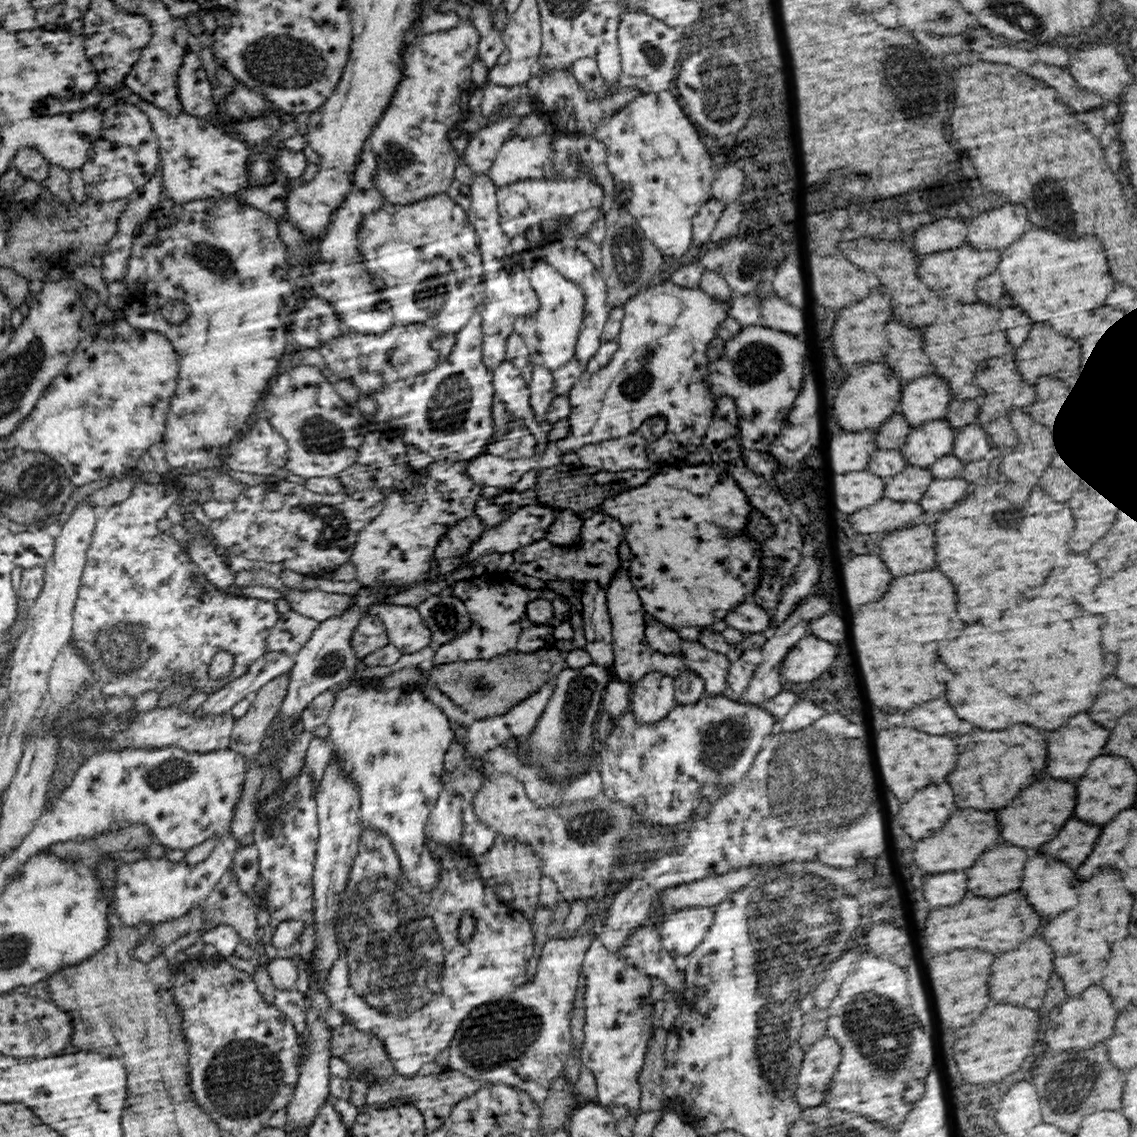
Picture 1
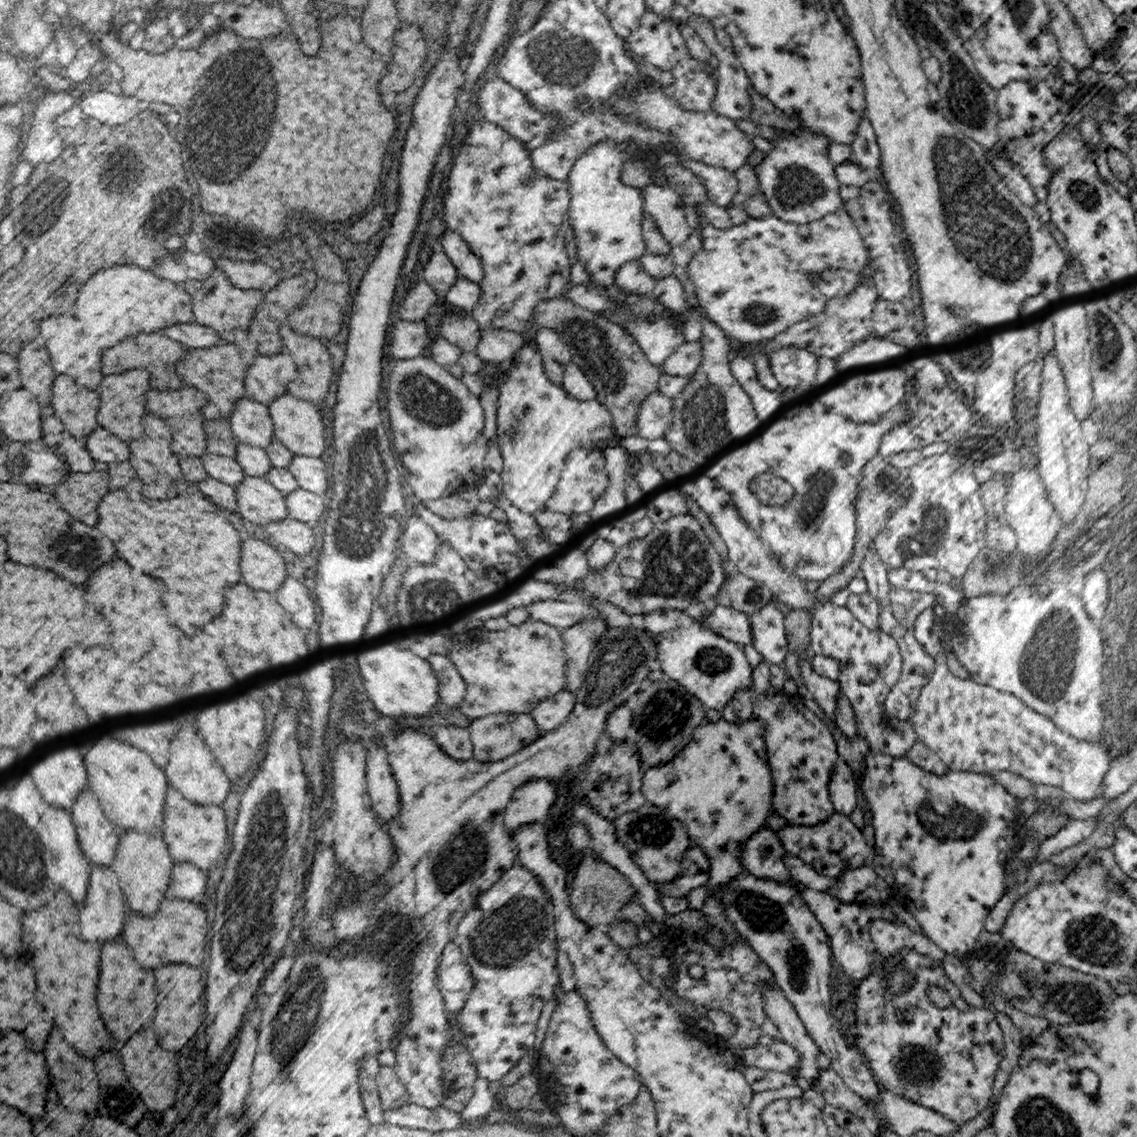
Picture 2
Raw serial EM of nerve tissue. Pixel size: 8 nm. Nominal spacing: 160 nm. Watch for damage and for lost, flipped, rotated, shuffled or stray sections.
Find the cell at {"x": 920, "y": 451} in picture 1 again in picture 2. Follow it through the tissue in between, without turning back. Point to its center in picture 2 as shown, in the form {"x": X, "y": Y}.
{"x": 254, "y": 461}

